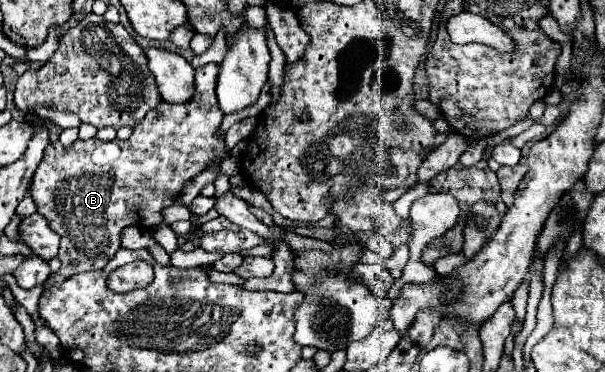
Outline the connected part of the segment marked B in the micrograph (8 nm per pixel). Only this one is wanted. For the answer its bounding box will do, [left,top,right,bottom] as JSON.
[30,64,224,288]

